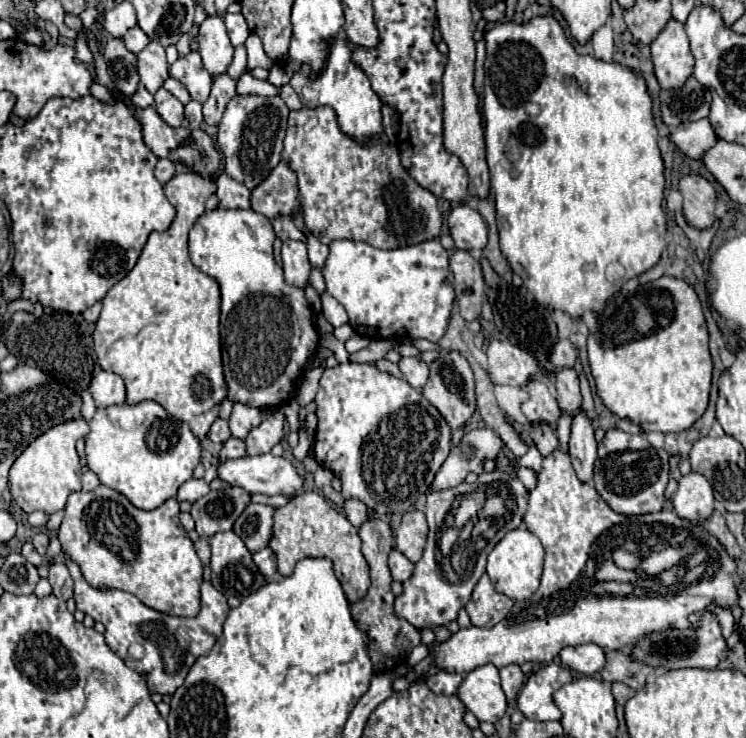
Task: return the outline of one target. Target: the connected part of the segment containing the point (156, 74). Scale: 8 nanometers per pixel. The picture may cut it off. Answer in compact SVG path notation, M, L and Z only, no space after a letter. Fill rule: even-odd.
M151 41L137 55L137 59L139 59L137 69L139 69L141 83L147 87L149 93L155 93L165 83L165 79L169 77L169 73L167 73L169 63L165 59L165 47L159 45L157 41Z

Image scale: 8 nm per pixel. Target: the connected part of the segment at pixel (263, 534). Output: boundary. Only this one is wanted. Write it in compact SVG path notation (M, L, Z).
M251 503L247 509L237 517L233 531L243 539L251 553L269 545L271 529L273 529L273 513L275 507Z

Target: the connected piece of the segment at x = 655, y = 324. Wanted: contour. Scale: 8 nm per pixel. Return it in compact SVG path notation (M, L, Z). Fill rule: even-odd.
M661 277L637 291L615 299L597 319L597 331L589 335L589 365L597 393L607 409L621 419L637 423L643 431L681 433L689 429L707 409L713 363L709 355L709 333L699 297L691 285L675 277Z

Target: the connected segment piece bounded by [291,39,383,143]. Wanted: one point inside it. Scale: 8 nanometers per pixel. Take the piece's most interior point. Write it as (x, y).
(342, 86)

